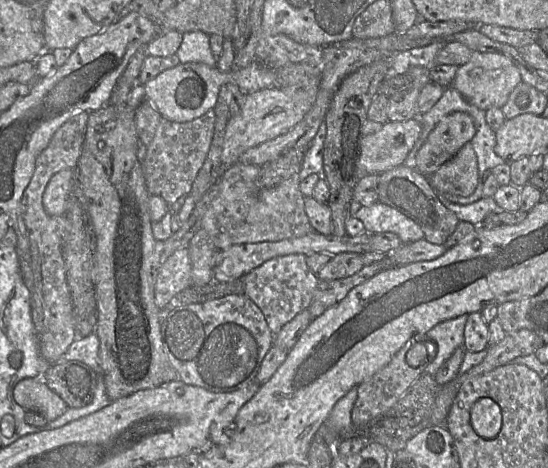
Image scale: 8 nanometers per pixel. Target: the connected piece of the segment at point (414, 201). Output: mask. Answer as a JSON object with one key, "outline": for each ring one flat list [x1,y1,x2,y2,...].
{"outline":[[405,164,379,174,378,194,378,202,399,210,416,222,424,233,424,239,433,244,444,244,460,221,453,212,441,203,437,191,430,184,428,177]]}

